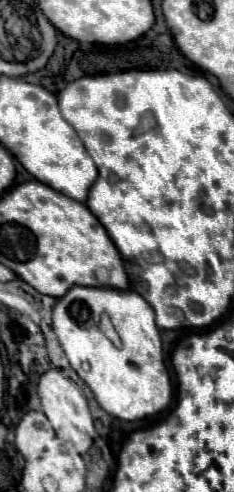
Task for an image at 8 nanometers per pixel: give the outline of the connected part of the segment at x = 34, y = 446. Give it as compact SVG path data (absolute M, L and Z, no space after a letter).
M28 412L16 426L16 450L26 458L40 458L46 442L54 438L54 430L42 412Z

